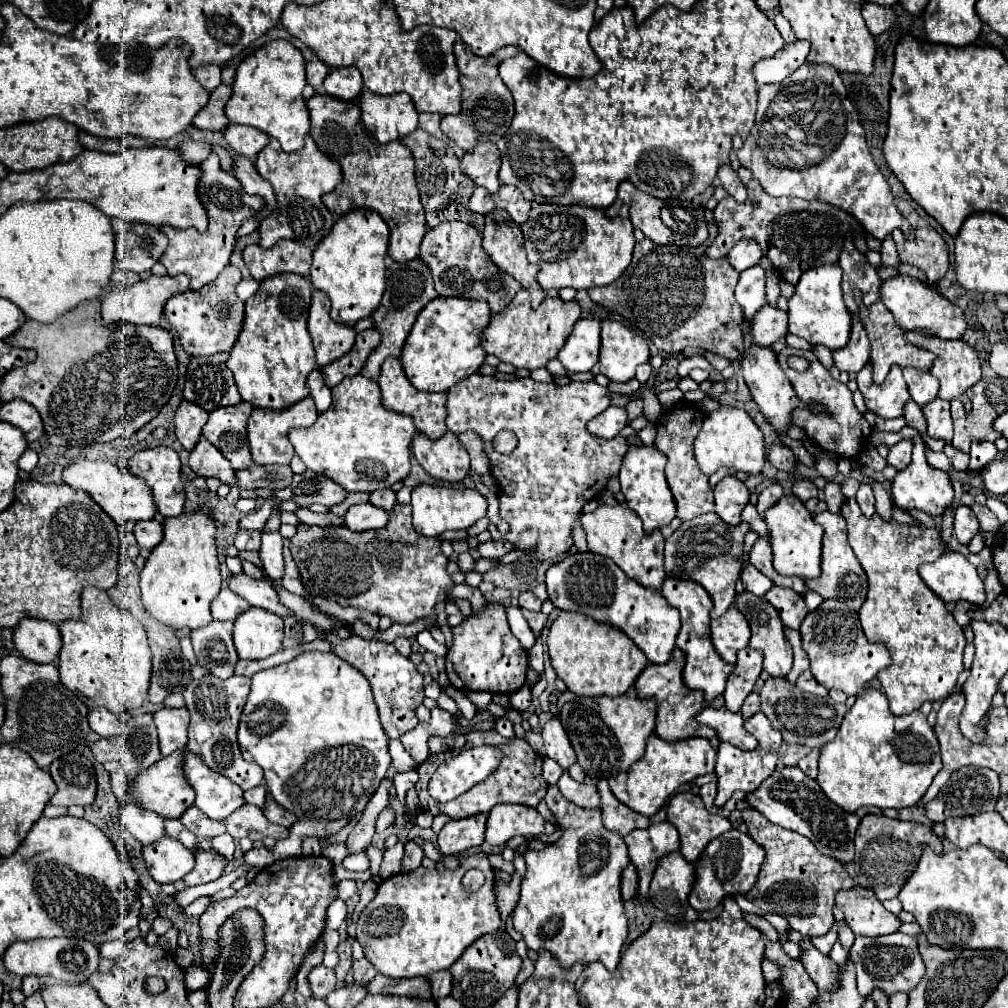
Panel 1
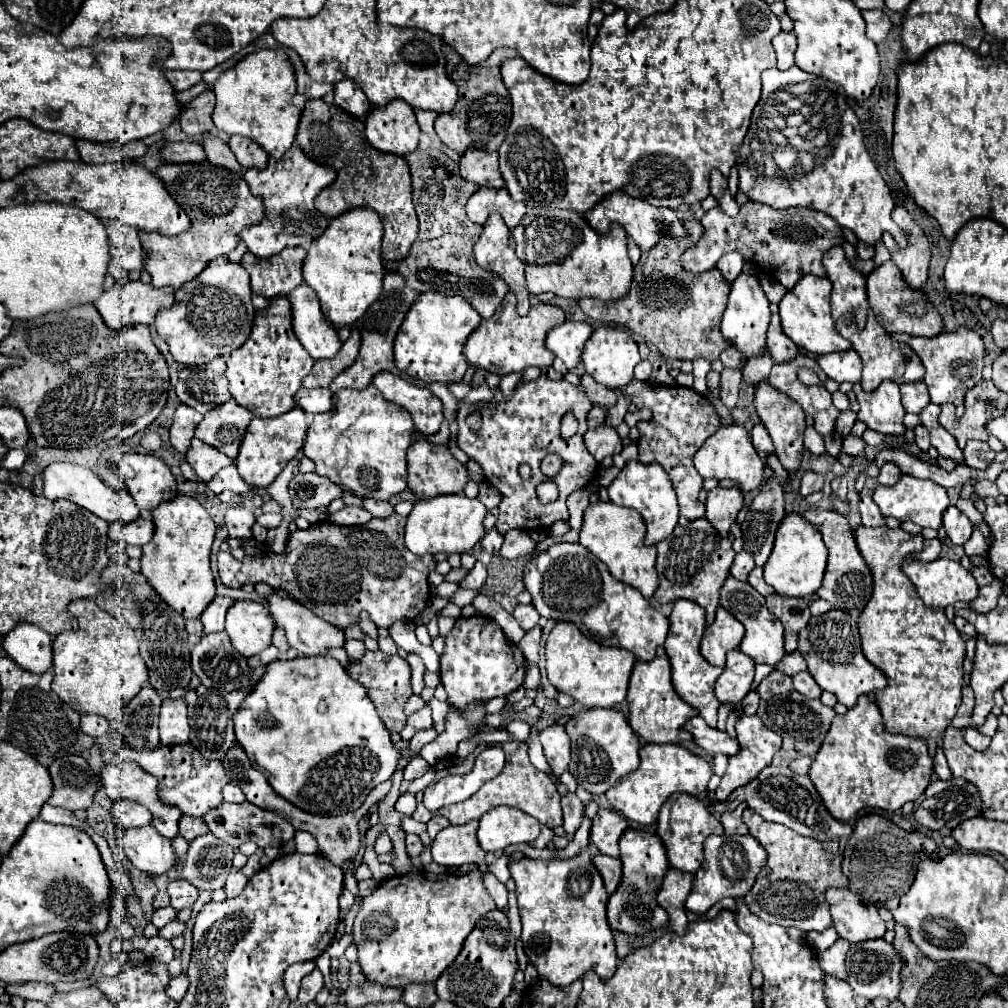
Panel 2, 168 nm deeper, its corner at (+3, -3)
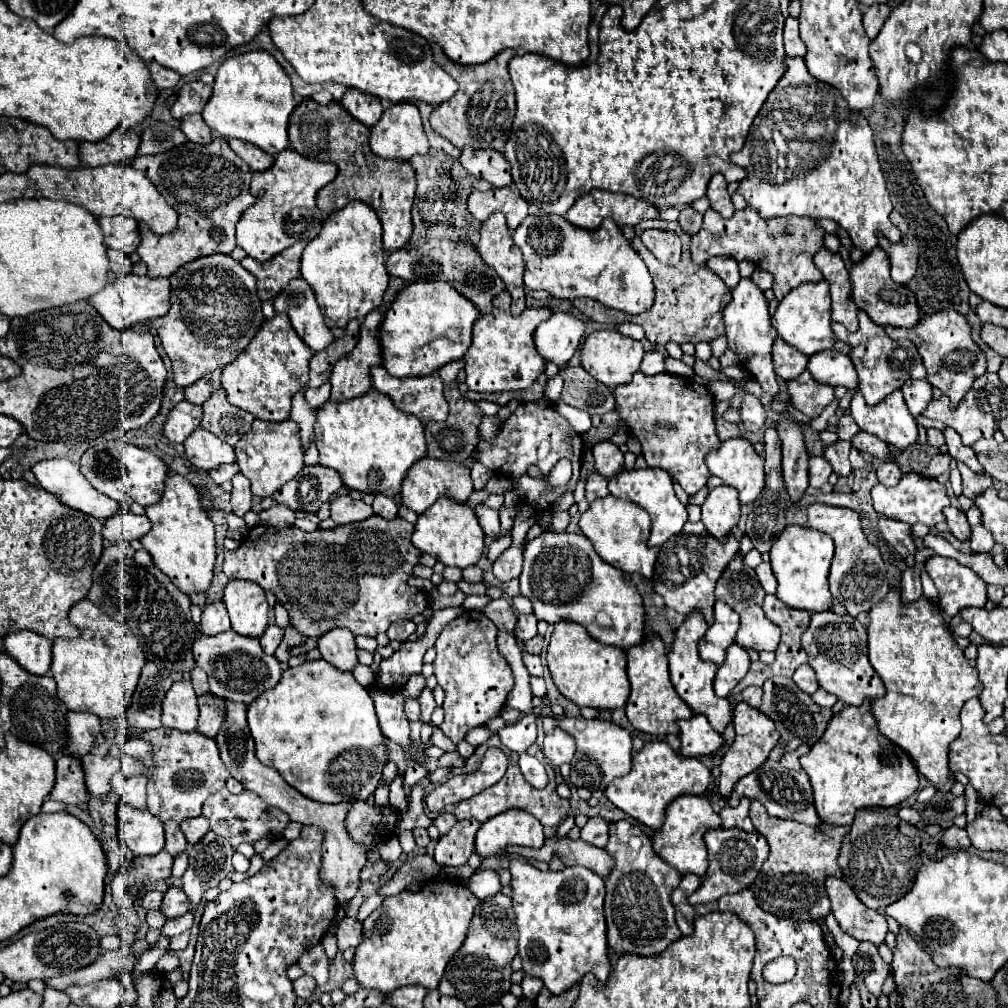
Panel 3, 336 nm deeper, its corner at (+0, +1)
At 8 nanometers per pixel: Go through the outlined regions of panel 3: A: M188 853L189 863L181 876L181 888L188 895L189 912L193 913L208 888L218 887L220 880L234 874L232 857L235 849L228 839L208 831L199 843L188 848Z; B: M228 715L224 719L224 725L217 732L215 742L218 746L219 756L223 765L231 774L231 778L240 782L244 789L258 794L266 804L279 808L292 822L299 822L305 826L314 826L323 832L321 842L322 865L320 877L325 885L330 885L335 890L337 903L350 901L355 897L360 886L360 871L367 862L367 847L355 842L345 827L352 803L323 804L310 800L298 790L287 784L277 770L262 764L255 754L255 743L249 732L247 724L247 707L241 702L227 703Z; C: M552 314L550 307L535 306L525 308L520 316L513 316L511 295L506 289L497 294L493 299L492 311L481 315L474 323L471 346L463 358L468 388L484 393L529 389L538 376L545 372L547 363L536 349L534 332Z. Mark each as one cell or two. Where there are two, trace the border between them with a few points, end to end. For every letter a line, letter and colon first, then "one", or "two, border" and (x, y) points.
A: one
B: one
C: one

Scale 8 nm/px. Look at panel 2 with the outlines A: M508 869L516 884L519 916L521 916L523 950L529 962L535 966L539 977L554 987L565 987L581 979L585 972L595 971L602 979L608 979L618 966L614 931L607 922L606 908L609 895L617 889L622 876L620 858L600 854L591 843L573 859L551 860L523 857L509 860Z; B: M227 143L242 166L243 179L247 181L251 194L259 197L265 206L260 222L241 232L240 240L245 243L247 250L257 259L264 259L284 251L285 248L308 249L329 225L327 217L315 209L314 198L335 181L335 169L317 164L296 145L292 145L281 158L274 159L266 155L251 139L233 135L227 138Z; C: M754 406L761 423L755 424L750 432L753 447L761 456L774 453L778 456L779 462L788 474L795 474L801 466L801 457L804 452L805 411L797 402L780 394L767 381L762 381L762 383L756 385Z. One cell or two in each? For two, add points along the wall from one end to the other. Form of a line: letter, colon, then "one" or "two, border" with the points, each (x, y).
A: two, border (598, 853), (591, 859), (602, 879), (604, 889), (609, 894)
B: two, border (270, 157), (264, 167), (251, 167), (243, 171)
C: two, border (762, 422), (772, 442), (774, 452)

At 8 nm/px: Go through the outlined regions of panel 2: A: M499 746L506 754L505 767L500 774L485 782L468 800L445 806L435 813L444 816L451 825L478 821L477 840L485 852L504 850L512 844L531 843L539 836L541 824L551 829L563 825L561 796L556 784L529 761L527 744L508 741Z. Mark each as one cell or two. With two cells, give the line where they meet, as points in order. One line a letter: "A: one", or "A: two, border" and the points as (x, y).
A: two, border (478, 821), (491, 807), (504, 803), (529, 813), (540, 824)

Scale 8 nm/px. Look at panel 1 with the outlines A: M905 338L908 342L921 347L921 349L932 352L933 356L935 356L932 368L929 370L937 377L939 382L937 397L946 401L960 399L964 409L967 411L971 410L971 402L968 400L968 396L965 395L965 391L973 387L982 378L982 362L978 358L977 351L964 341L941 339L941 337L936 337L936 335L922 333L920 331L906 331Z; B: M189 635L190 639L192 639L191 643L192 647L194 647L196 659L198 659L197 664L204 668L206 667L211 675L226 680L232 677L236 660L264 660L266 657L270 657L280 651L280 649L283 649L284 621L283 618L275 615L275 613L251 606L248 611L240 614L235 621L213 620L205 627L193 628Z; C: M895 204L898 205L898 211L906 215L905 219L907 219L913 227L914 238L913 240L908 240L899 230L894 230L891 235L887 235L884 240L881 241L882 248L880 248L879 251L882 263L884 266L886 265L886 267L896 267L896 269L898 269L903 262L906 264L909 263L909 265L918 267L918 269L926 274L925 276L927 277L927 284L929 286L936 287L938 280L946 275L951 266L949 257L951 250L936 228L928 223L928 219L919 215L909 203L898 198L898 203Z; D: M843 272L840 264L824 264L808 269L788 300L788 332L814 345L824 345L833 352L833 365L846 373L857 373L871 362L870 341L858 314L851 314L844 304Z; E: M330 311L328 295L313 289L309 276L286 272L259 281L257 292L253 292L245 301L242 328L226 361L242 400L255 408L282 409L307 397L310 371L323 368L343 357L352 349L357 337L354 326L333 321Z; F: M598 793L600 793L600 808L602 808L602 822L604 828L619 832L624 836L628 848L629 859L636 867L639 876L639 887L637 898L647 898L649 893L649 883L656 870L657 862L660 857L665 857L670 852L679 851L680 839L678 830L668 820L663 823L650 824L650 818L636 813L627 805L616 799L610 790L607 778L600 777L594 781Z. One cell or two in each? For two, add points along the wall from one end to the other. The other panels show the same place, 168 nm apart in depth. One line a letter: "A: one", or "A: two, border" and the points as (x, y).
A: one
B: two, border (233, 621), (232, 643), (239, 658)
C: two, border (891, 235), (897, 255), (903, 261)
D: two, border (851, 314), (848, 340), (843, 347), (833, 352)
E: two, border (313, 289), (311, 291), (311, 301), (306, 323), (317, 367)
F: two, border (650, 825), (646, 828), (631, 830), (624, 836)

